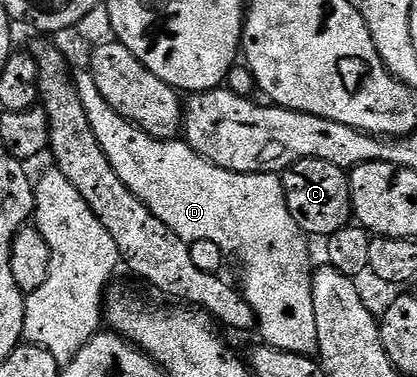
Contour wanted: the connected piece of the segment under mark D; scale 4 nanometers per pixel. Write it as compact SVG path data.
M83 69L80 75L74 76L75 88L81 97L81 105L85 105L85 113L89 117L89 125L93 125L93 133L105 153L109 157L109 165L125 181L132 193L147 206L157 217L157 221L165 221L177 237L187 243L197 241L213 241L224 253L235 251L237 258L243 262L243 283L241 294L249 301L255 314L257 335L268 347L276 347L285 353L314 356L319 350L317 341L317 317L313 314L313 262L311 251L307 248L308 236L293 221L293 213L289 213L289 205L285 205L285 189L283 180L278 174L246 175L233 173L229 169L221 169L208 159L202 159L185 141L168 141L154 139L145 134L140 127L135 127L128 119L123 119L109 106L105 97L101 97L101 89L97 89L97 81L93 81L90 70Z

